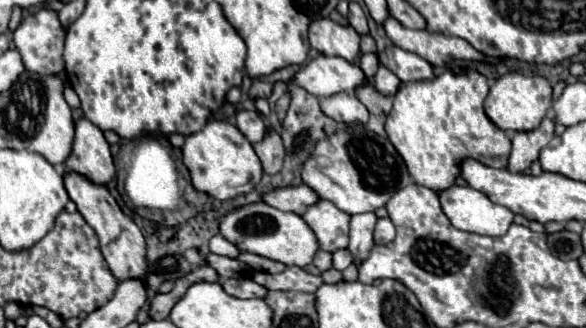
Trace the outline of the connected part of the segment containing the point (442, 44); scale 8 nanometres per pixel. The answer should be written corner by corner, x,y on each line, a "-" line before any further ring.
396,18
384,22
386,36
402,50
414,52
434,66
442,66
448,60
482,60
484,56
474,50
466,40
444,34
430,34
426,30
410,30

